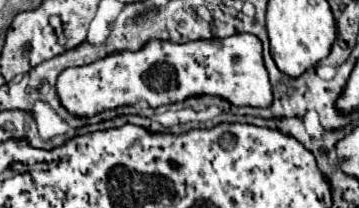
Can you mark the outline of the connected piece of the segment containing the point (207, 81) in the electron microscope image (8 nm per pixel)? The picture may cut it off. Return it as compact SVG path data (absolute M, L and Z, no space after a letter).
M237 33L235 37L225 37L225 39L219 39L219 41L191 41L191 43L183 43L183 45L173 45L169 41L151 41L151 45L145 45L143 49L139 49L139 53L115 53L115 57L105 57L103 61L95 61L95 65L83 65L83 67L65 69L57 77L55 91L57 91L57 97L59 97L61 105L75 117L93 117L93 115L99 115L99 113L103 113L107 109L117 109L117 107L123 107L123 105L137 105L139 101L147 101L149 107L161 107L161 105L179 103L179 101L185 101L185 99L197 97L197 95L199 97L201 95L217 95L217 97L229 101L235 107L245 107L245 105L247 107L269 107L273 103L269 75L267 75L267 69L263 65L263 57L261 57L261 41L257 37L251 37L249 33Z

